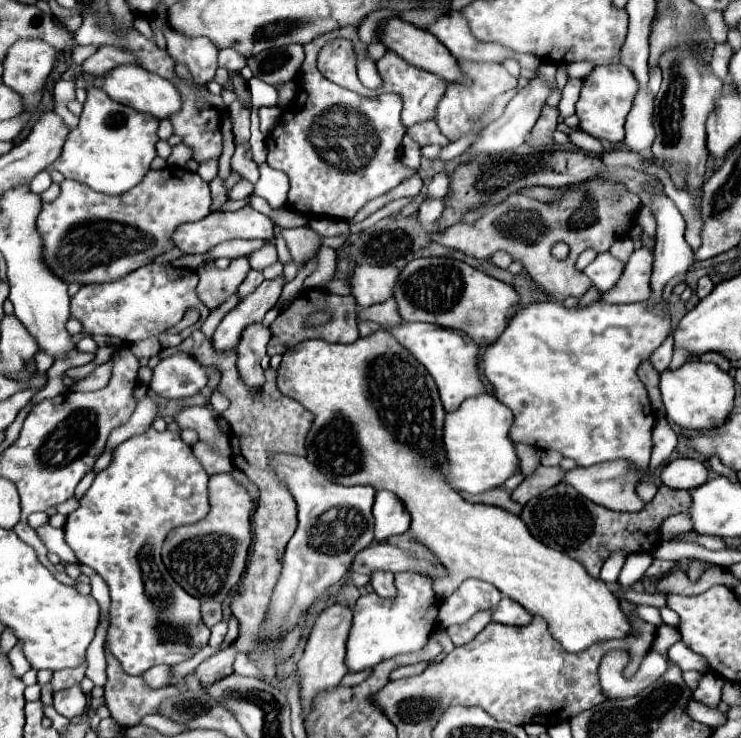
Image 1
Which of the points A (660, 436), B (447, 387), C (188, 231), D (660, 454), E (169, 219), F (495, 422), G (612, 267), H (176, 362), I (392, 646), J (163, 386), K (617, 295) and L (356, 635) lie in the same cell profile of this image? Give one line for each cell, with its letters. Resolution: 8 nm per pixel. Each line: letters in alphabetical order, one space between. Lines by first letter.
A D
B
C
E
F
G
H J
I L
K

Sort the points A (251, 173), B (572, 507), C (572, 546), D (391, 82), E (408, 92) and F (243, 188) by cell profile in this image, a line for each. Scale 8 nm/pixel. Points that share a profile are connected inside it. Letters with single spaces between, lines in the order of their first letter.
A
B C
D E
F

